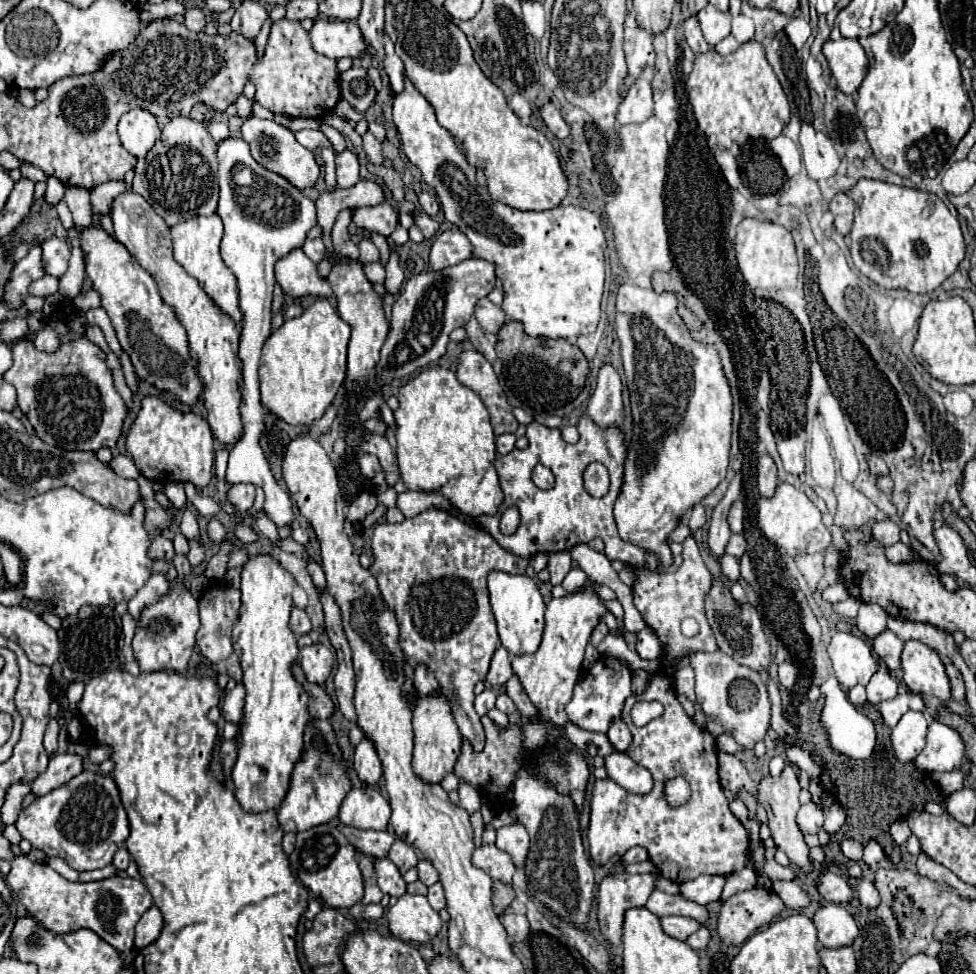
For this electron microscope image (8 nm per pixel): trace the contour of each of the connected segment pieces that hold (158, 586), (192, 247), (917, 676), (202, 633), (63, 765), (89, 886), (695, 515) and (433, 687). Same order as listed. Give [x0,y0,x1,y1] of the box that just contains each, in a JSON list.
[[129,572,169,622],[171,214,242,322],[903,640,951,702],[197,586,241,682],[33,754,83,796],[5,856,153,954],[689,504,705,532],[415,666,437,696]]

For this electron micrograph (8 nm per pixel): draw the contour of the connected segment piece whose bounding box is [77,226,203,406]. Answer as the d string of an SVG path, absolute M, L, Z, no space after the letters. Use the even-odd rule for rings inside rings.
M89 226L77 234L85 260L85 276L91 280L93 290L101 296L101 306L111 318L121 348L129 354L139 378L157 386L191 406L203 392L203 384L197 378L195 360L189 354L187 332L175 318L173 308L167 306L157 290L155 280L145 272L129 250L117 242L105 228Z

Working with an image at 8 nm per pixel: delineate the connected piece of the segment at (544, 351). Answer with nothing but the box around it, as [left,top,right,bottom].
[497,322,587,414]

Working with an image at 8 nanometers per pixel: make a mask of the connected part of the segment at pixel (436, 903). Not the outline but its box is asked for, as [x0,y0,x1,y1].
[427,884,445,910]

